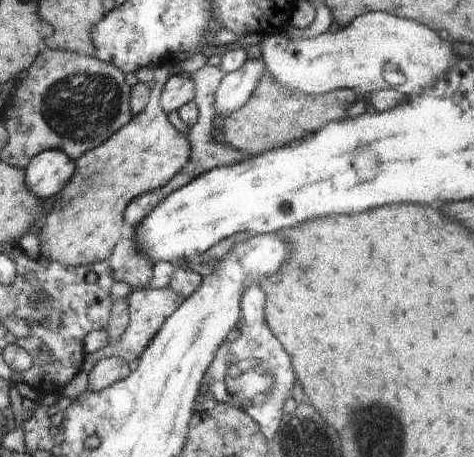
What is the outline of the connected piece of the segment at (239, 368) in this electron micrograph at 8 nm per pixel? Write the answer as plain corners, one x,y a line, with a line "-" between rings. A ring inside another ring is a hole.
258,281
251,283
247,287
246,293
242,298
242,314
243,327
240,330
240,336
231,343
224,342
221,345
217,357
213,361
213,365
206,373
207,389
215,401
225,401
229,405
235,403
243,403
245,399
255,399
261,401
261,397
267,397
261,405
261,413
255,415
255,419
259,419
259,427
262,427
263,435
267,439
275,437
275,433
281,429
281,413
271,415
271,411
281,411
283,401
291,395
293,383
295,383
295,375
291,369
290,355
287,355
286,348
281,345
281,342
273,335
265,321
265,314
263,313
263,305
265,305
265,294
258,286
-
232,394
242,397
242,399
233,399

